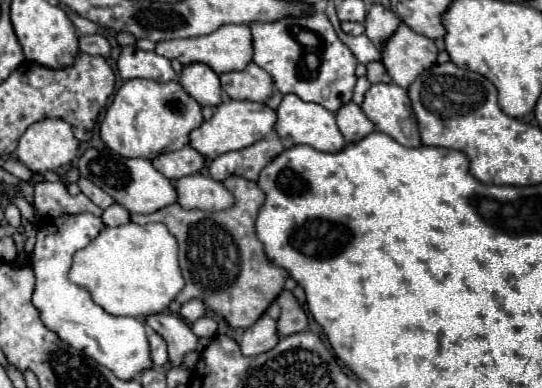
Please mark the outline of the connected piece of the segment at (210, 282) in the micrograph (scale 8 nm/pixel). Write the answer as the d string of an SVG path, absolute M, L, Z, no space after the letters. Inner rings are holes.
M228 177L224 181L226 189L236 197L234 207L224 211L200 211L182 209L178 203L168 205L150 215L132 215L134 223L164 223L180 245L180 269L186 279L186 287L176 297L178 303L190 299L202 299L208 309L220 313L230 327L250 327L268 309L268 305L284 289L288 271L274 265L266 253L264 245L256 237L256 217L266 199L264 191L246 179Z

